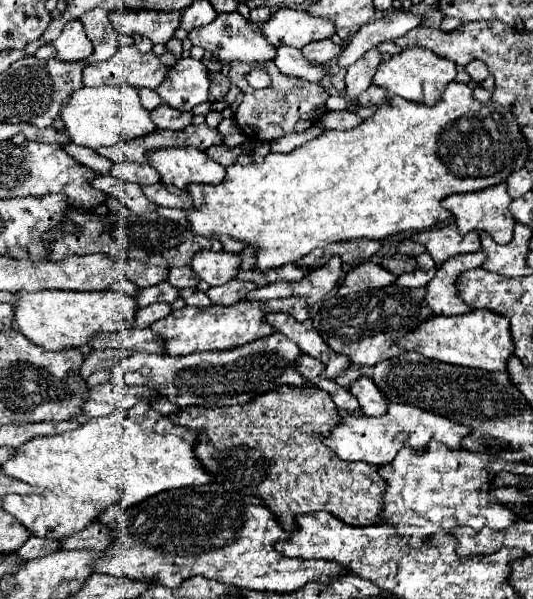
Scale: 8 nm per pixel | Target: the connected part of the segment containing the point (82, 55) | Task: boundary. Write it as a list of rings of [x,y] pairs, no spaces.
[[[79,19],[69,21],[51,45],[57,49],[59,61],[81,61],[93,53],[93,45],[85,35],[83,23]]]

